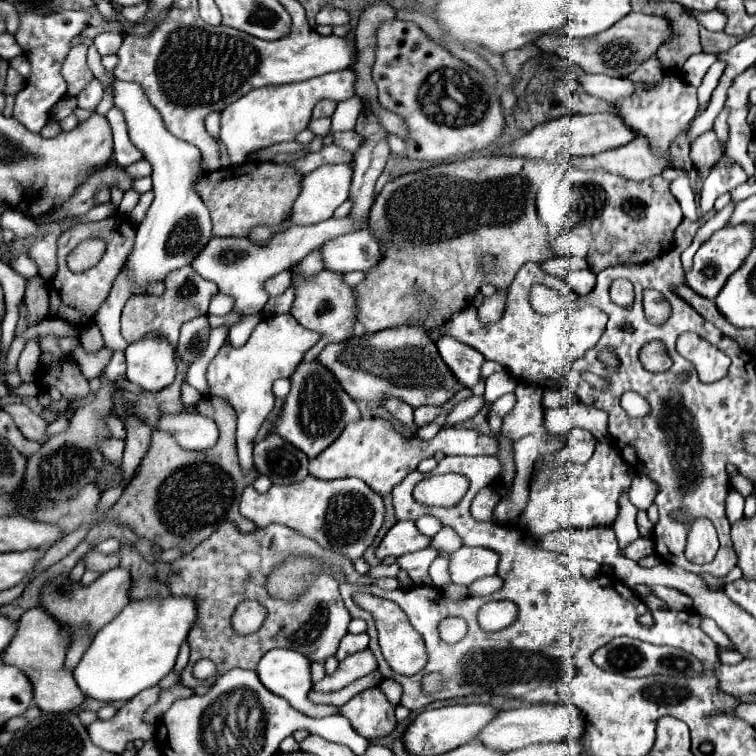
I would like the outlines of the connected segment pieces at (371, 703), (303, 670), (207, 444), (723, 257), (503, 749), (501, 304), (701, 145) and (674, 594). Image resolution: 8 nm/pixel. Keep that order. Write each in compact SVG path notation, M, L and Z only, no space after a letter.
M377 686L359 692L347 704L343 704L339 712L351 722L355 732L365 738L379 738L377 734L387 736L397 726L395 706Z
M273 648L261 658L257 676L267 690L285 698L295 710L311 716L315 706L307 700L311 690L309 666L311 662L301 652Z
M183 412L173 416L161 416L159 430L171 432L185 450L209 450L217 444L219 430L213 420L199 412Z
M741 224L739 228L721 228L721 230L717 230L697 250L697 254L693 258L693 268L685 272L685 284L691 290L695 290L699 296L715 300L715 296L721 292L723 284L727 282L727 276L731 276L731 272L735 272L735 268L739 268L739 264L743 264L743 260L747 258L747 252L751 252L751 248L755 246L753 244L753 238L755 238L753 228L755 226Z
M533 704L533 706L521 706L517 710L499 712L495 720L491 720L479 734L477 742L483 746L497 750L501 754L507 754L511 750L519 750L531 744L547 744L547 742L561 742L567 738L581 738L583 734L583 718L581 712L575 706L559 706L559 704Z
M497 290L495 296L485 298L483 306L479 308L479 320L483 324L499 322L501 314L503 314L503 308L505 308L505 296L507 296L507 290Z
M705 132L691 144L691 160L693 168L697 170L697 176L701 182L707 180L711 168L719 162L721 158L721 144L715 136L715 132Z
M649 586L649 590L673 610L687 610L687 608L691 608L691 598L685 596L679 590L671 590L667 586Z

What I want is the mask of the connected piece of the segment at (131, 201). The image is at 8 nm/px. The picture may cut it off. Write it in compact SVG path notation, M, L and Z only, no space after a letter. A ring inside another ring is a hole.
M130 190L126 192L123 196L122 202L118 208L119 213L129 215L131 211L135 208L138 204L140 195L138 192L134 190Z

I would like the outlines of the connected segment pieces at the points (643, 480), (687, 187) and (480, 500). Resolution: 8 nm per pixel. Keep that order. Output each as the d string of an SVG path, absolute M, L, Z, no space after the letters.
M635 476L629 490L631 504L637 506L639 510L647 510L653 504L653 498L655 498L655 484L651 484L647 476Z
M677 176L677 178L671 182L671 192L673 192L675 198L679 200L681 210L683 210L683 216L687 216L687 218L691 218L691 220L697 220L695 194L693 194L693 190L691 190L691 184L689 184L687 176Z
M483 488L477 496L475 496L475 500L473 500L473 504L471 504L471 516L475 518L475 520L489 520L491 516L493 516L493 510L495 510L495 506L497 506L497 498L495 498L495 490L493 488Z

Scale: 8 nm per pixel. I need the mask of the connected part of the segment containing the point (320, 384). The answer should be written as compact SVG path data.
M317 360L301 362L291 376L291 392L281 408L277 434L307 454L307 458L315 458L341 436L349 422L359 418L361 414L357 404L343 392L339 382L331 378L327 368L323 368Z

